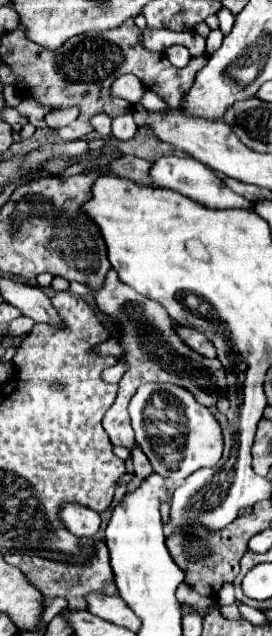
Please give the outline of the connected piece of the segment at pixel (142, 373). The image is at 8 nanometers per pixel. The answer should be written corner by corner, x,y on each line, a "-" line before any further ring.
113,269
107,273
103,287
99,291
95,291
95,301
97,301
99,311
109,315
121,327
121,331
123,331
121,343
123,343
123,347
127,347
127,355
121,355
121,359
127,361
129,371
127,371
127,375
123,375
123,379
119,383
119,395
103,419
103,427
109,435
111,443
123,445
129,451
135,447
133,429
131,429
129,415
127,415
127,405
129,405
131,397
135,395
137,387
141,387
145,383
181,385
181,387
189,389
195,395
195,399
199,403
203,403
205,407
213,407
217,403
217,395
225,393
225,389
227,389
225,387
225,371
223,371
223,365
219,363
219,359
207,359
203,355
197,355
195,351
189,351
189,347
179,339
179,335
175,335
175,329
171,325
167,311
157,301
153,301
145,295
139,295
135,289
121,283

